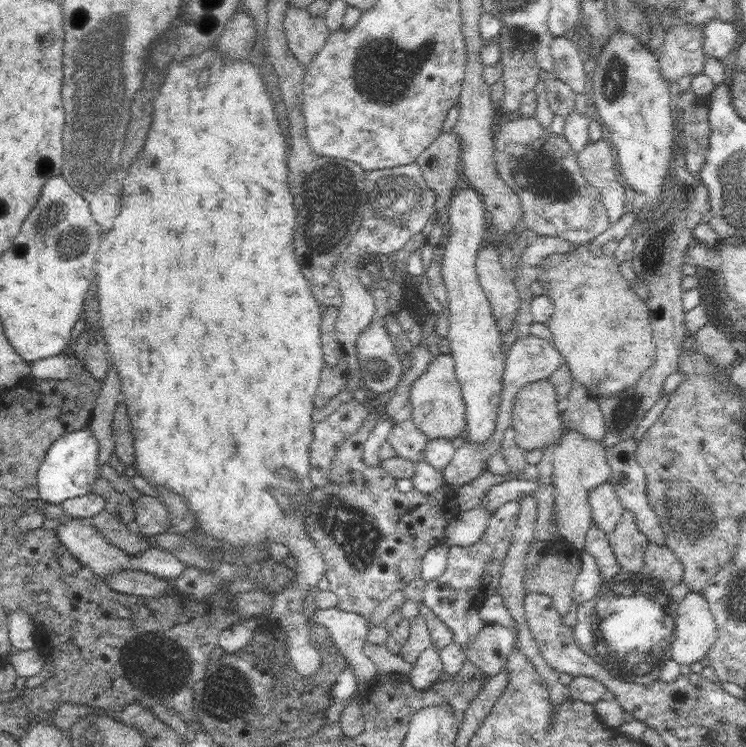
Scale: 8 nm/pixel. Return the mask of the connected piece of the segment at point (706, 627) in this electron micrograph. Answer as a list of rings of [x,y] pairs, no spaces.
[[[689,592],[677,608],[677,618],[671,628],[671,642],[669,642],[669,658],[677,664],[691,664],[699,662],[707,656],[707,650],[717,640],[717,626],[709,604],[703,600],[701,594]]]

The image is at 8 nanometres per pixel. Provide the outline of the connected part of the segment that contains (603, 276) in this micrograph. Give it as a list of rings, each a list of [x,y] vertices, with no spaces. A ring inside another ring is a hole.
[[[573,246],[571,254],[551,254],[543,258],[539,268],[545,276],[539,280],[547,282],[547,294],[553,302],[553,314],[549,318],[549,330],[553,334],[553,346],[559,350],[563,362],[571,370],[571,378],[581,388],[587,388],[595,396],[617,396],[625,388],[633,386],[641,374],[655,362],[655,342],[649,324],[647,302],[641,302],[629,284],[621,278],[615,258],[593,258],[585,246]]]

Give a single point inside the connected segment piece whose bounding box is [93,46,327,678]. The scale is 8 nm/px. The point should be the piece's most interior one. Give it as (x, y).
(200, 261)

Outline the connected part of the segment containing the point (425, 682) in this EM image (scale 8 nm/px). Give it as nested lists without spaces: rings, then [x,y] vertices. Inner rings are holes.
[[[431,644],[419,654],[417,662],[411,666],[411,672],[405,678],[417,692],[423,692],[423,690],[431,690],[431,686],[441,678],[441,672],[443,672],[443,664],[439,660],[439,648]]]

